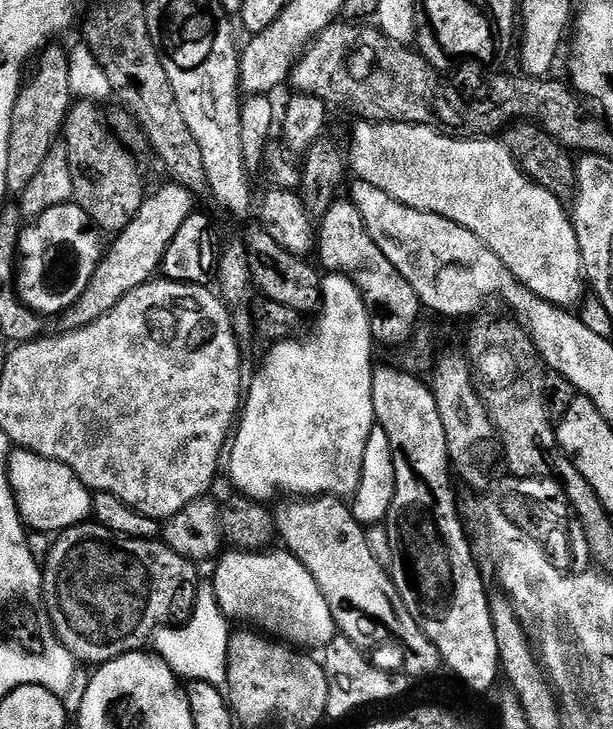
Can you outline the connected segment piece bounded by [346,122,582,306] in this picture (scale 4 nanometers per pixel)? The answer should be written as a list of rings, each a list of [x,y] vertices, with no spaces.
[[[356,122],[352,128],[352,141],[348,144],[348,152],[346,151],[346,164],[352,172],[356,171],[361,181],[371,184],[378,190],[382,190],[390,198],[402,202],[414,210],[429,212],[436,214],[450,222],[462,226],[466,230],[470,230],[470,234],[474,234],[477,238],[488,247],[494,254],[498,254],[498,258],[502,258],[502,262],[516,275],[516,279],[520,281],[524,287],[528,288],[540,297],[547,300],[549,304],[559,306],[568,306],[571,300],[576,300],[580,296],[580,280],[582,284],[582,261],[580,258],[580,247],[578,246],[578,238],[576,232],[572,229],[572,220],[569,213],[564,212],[561,197],[556,196],[553,192],[547,192],[542,186],[538,186],[534,181],[529,180],[524,172],[514,162],[510,153],[506,150],[503,142],[496,138],[481,138],[479,140],[456,140],[452,136],[444,136],[440,132],[435,132],[432,128],[426,126],[418,126],[417,124],[378,124],[375,122]]]

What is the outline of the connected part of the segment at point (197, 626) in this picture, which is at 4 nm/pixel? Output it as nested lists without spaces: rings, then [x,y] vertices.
[[[204,578],[197,583],[195,598],[189,618],[179,626],[165,626],[156,629],[152,635],[155,653],[167,662],[177,677],[193,682],[206,682],[217,686],[227,683],[228,637],[230,624],[218,608],[213,595],[211,579]]]

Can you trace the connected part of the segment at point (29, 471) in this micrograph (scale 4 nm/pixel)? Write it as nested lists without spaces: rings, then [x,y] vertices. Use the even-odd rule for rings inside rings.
[[[16,450],[8,458],[8,485],[20,519],[29,529],[59,534],[75,524],[83,524],[93,515],[93,493],[62,462],[39,456],[37,452]]]

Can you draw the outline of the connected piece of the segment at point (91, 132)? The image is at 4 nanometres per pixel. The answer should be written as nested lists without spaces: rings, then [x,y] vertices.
[[[92,102],[73,103],[64,119],[62,141],[68,155],[68,180],[72,183],[70,196],[101,233],[119,234],[138,214],[146,199],[146,191],[135,162],[108,133],[96,107]]]

